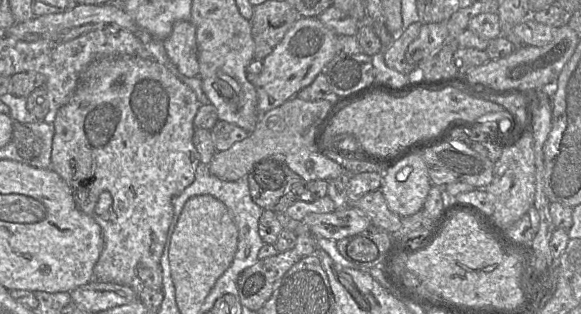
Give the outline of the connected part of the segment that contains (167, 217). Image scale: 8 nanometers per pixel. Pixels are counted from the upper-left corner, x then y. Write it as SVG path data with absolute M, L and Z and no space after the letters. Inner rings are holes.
M113 57L102 58L92 62L81 74L77 89L72 99L66 105L57 109L54 121L55 134L52 143L51 169L55 171L68 185L77 207L85 214L92 216L100 226L103 235L104 246L100 257L93 268L93 279L103 283L115 283L119 285L137 284L136 270L139 264L149 267L160 265L164 250L167 232L172 222L175 199L192 184L196 178L196 172L201 164L199 154L193 143L194 118L201 106L195 92L185 83L177 78L168 68L155 59L139 57ZM79 186L87 188L83 194L82 205L76 200L76 188ZM103 191L110 192L112 205L103 214L96 214L95 207L99 195Z

